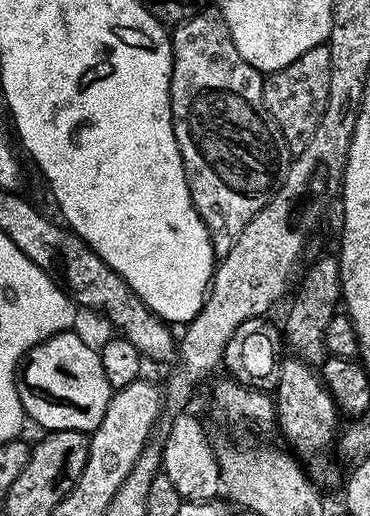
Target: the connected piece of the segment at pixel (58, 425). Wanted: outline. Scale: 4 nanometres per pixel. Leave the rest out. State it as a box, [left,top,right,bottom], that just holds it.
[16,332,114,432]

